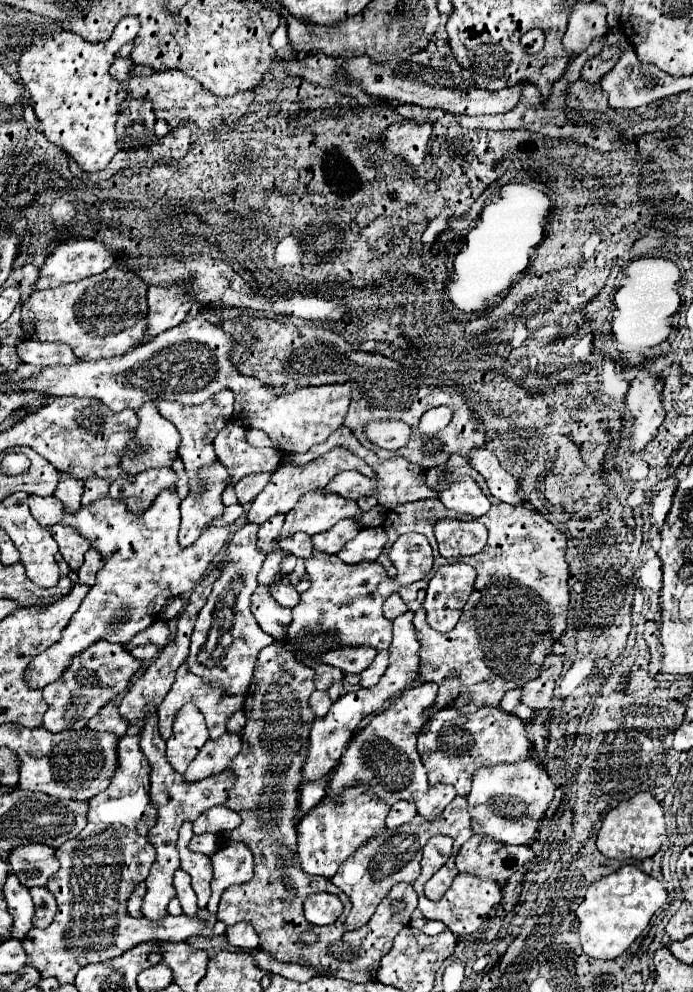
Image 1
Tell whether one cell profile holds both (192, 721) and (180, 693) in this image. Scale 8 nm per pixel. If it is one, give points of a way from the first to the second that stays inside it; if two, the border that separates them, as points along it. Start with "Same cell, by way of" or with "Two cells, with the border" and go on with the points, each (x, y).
Two cells, with the border (166, 741), (172, 736), (172, 727), (176, 713), (188, 703), (195, 704), (200, 713), (202, 713), (203, 718), (205, 718), (209, 739)

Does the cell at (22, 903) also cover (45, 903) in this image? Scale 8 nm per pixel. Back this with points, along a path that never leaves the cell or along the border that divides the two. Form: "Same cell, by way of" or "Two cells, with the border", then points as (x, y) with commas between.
Two cells, with the border (29, 890), (30, 895), (33, 897), (35, 903), (33, 928)

